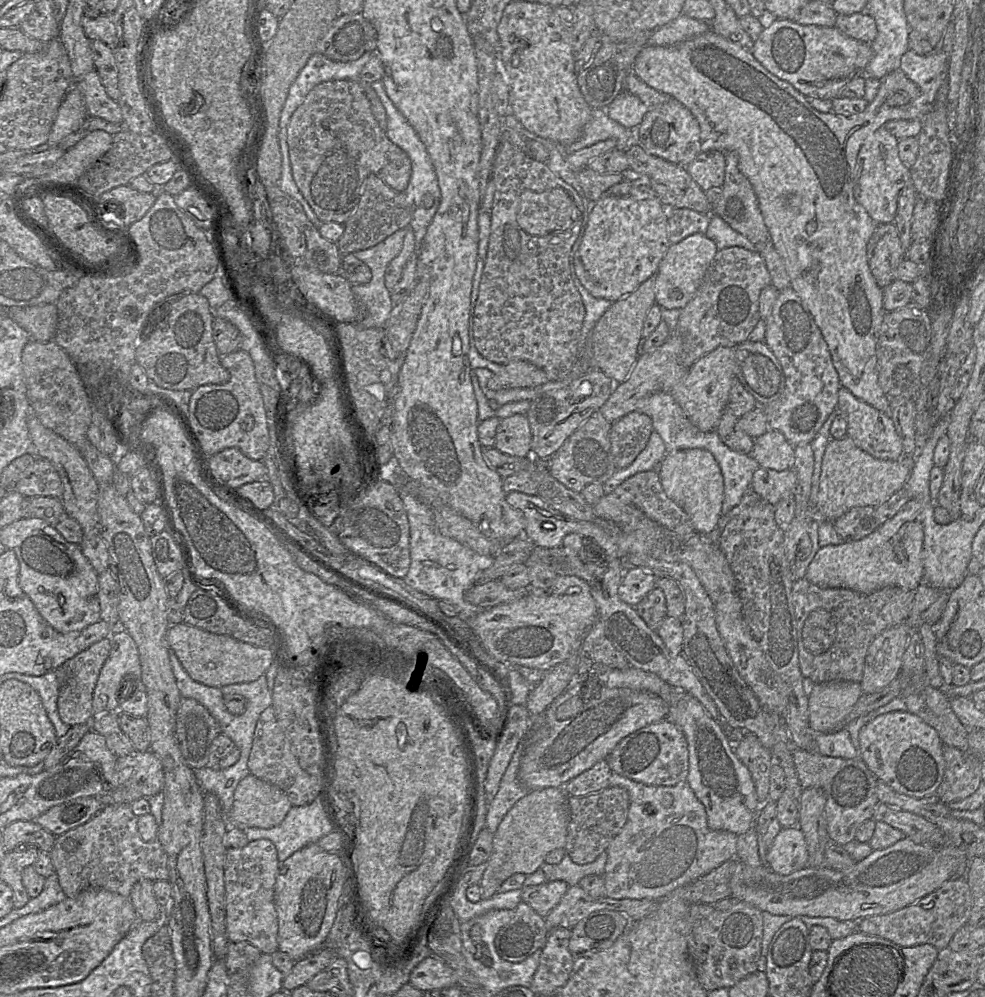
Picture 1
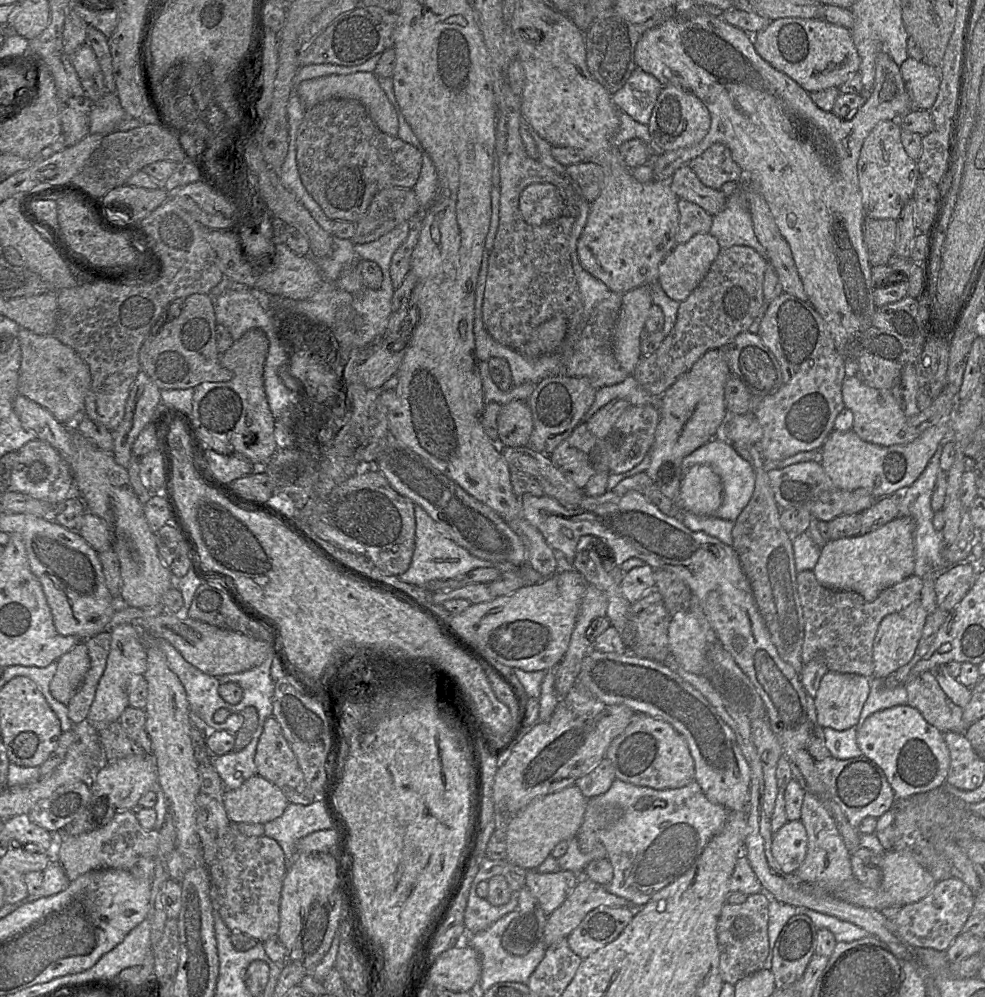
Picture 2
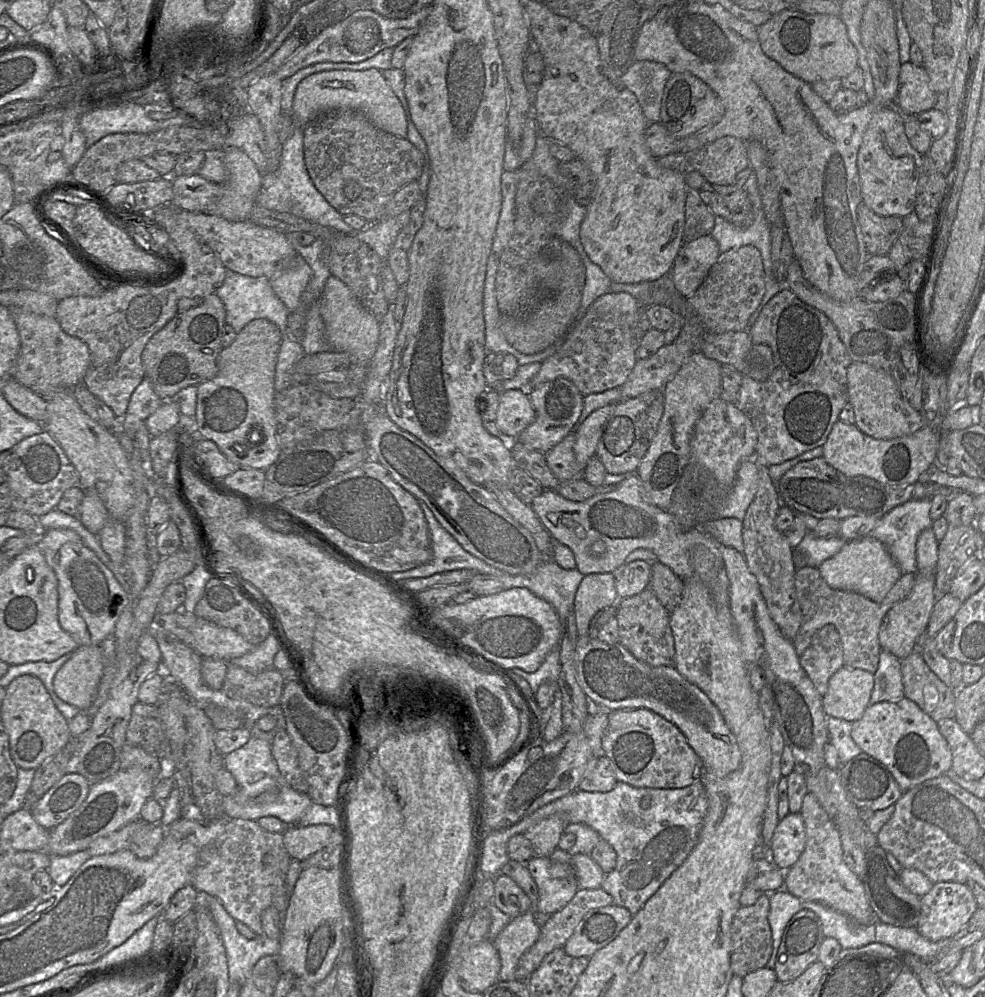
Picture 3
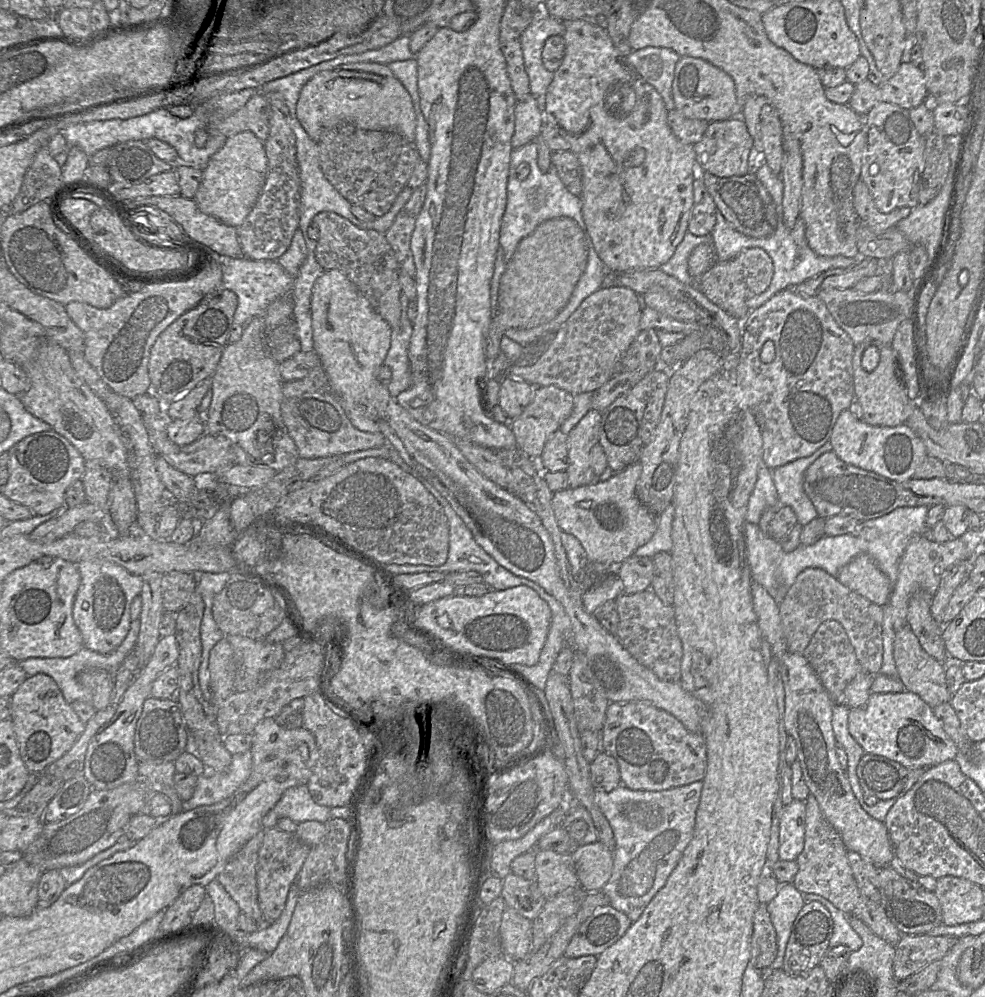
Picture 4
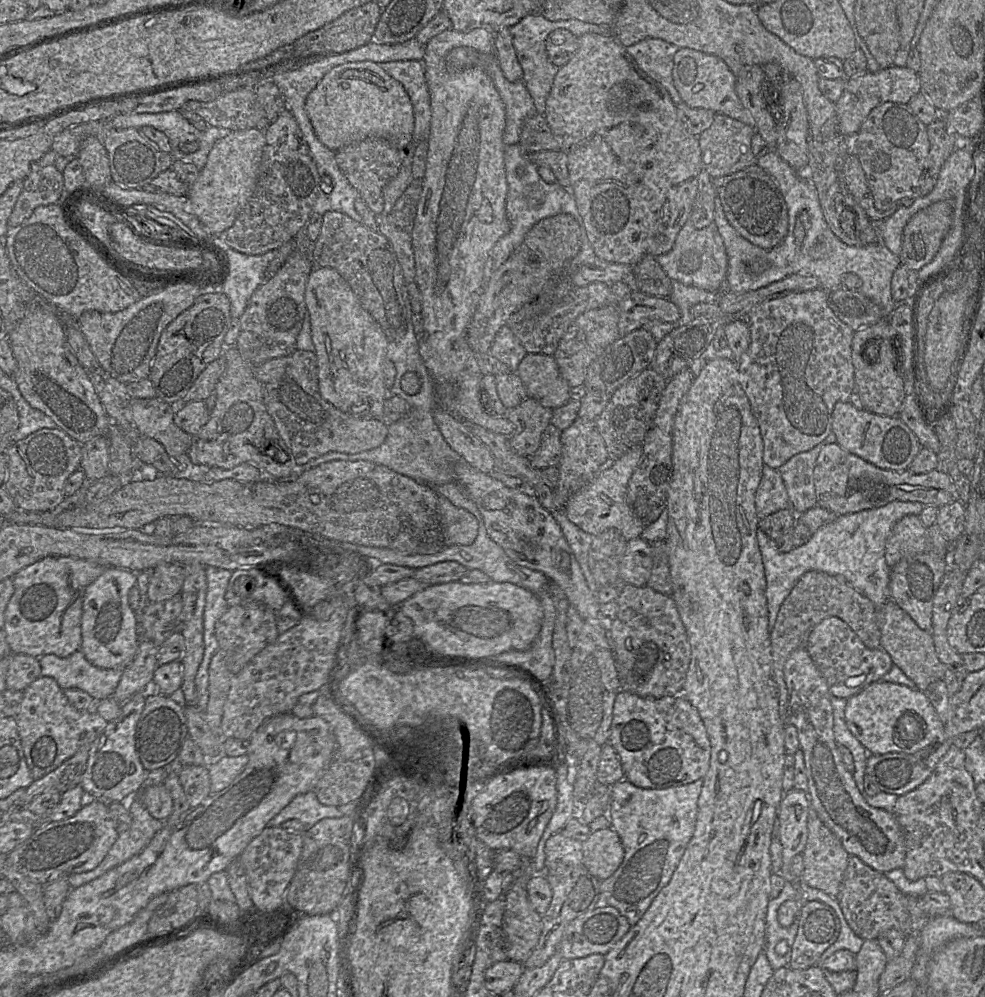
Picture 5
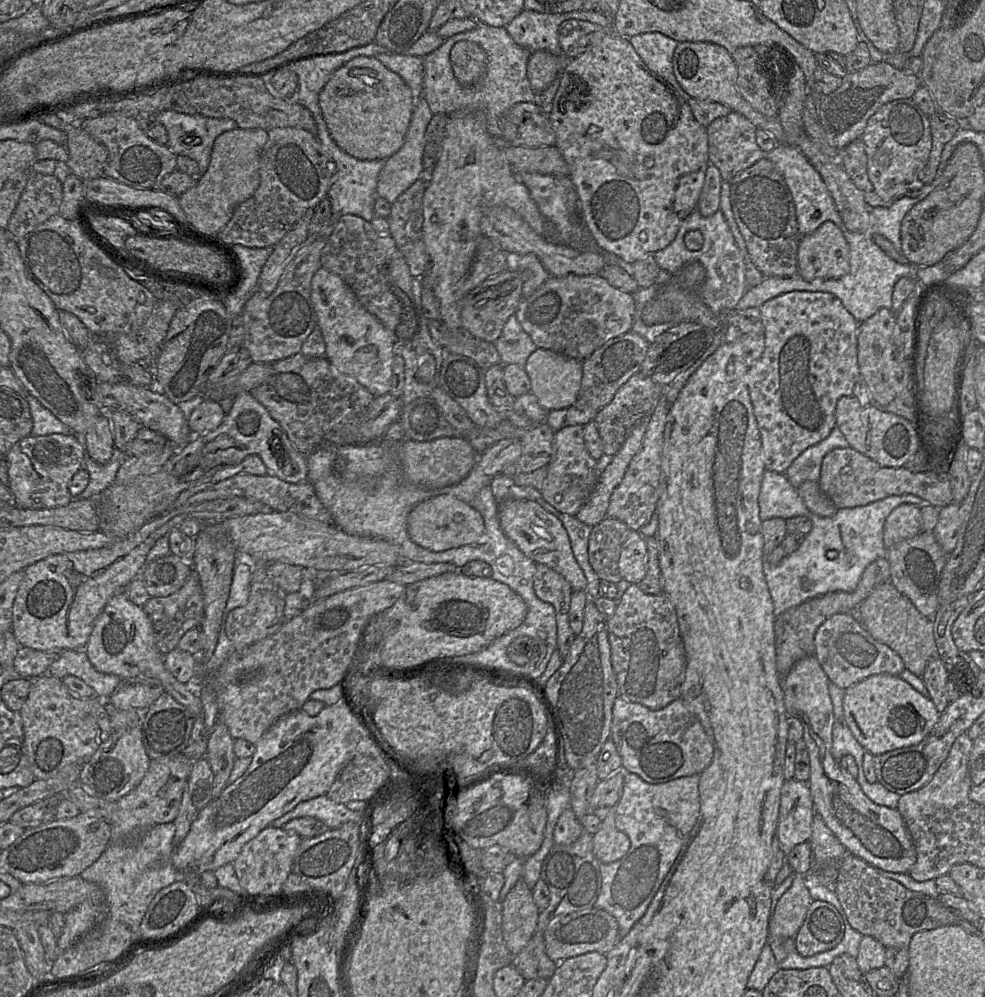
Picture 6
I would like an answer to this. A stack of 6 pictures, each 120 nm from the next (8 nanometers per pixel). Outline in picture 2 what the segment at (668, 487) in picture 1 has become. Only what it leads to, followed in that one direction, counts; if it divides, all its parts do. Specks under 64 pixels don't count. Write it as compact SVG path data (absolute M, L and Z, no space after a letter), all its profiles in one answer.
M697 464L684 472L677 498L677 504L683 512L714 517L722 498L721 479L710 466Z

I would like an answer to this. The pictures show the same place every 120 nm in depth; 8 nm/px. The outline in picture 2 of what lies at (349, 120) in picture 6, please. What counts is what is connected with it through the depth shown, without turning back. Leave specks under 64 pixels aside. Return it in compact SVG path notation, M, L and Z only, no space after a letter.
M356 72L346 75L334 74L304 80L298 87L298 95L306 110L334 98L357 100L364 105L375 125L383 133L397 137L399 127L397 113L379 85L378 78L374 72Z

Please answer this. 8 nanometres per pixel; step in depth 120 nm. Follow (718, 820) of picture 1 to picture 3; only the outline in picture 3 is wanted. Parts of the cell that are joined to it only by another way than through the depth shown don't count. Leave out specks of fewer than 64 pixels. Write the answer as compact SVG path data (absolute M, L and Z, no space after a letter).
M578 637L577 681L585 695L609 711L650 710L673 723L700 758L704 772L724 778L740 767L742 754L737 740L715 704L673 666L652 666L635 658L621 644L607 644L598 638Z

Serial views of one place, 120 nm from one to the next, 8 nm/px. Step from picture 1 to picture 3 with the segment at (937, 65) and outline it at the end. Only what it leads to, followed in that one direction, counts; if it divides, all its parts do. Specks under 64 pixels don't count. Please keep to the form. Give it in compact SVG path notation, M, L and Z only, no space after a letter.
M911 62L901 64L896 108L903 115L919 115L937 106L938 94L932 88L931 80L923 66L916 66Z

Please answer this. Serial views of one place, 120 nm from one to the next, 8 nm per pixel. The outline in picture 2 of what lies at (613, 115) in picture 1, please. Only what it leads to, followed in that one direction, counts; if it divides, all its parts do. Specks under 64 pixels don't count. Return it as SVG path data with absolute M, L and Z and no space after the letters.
M636 67L612 101L620 112L647 125L662 88L656 77Z

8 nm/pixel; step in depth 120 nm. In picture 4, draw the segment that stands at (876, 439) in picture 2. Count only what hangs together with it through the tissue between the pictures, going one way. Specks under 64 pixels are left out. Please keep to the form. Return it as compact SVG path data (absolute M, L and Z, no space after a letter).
M862 342L855 346L852 369L854 382L854 397L862 409L862 420L873 426L895 427L906 423L914 410L914 403L907 396L905 387L897 372L896 353L892 345L876 345L879 348L879 362L874 370L867 372L862 368L861 359L866 347L871 342Z

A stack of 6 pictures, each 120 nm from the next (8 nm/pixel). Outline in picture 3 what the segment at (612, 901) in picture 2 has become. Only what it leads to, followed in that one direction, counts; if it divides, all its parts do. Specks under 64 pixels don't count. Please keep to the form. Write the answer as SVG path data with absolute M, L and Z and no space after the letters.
M579 888L574 897L561 910L552 914L540 929L540 936L535 944L525 951L519 959L516 970L516 980L526 981L528 977L539 967L543 959L554 949L563 947L574 933L575 928L591 909L613 904L613 897L603 888L582 889Z

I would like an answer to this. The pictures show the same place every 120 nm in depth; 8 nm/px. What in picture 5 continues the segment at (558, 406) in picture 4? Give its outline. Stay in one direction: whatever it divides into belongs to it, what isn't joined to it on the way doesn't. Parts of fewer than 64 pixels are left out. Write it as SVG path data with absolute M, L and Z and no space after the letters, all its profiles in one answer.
M530 397L505 415L516 426L510 444L517 454L531 458L538 451L545 430L552 423L553 411Z

